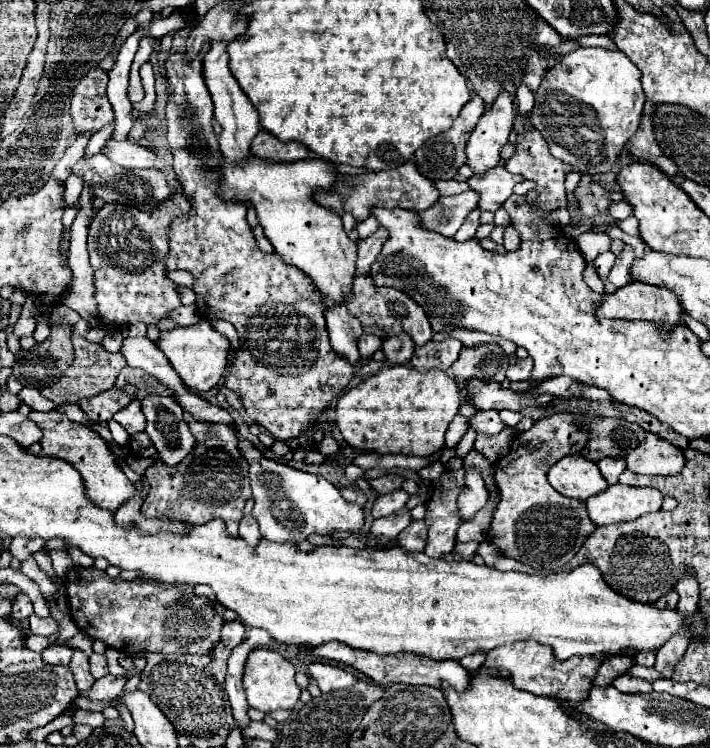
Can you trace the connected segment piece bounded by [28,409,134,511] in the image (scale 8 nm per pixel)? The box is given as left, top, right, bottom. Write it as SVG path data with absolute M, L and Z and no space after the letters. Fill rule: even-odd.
M32 409L28 417L32 421L36 421L44 431L42 441L40 441L40 445L42 445L40 455L42 457L58 457L58 459L72 463L80 471L80 475L86 483L86 495L90 495L90 499L94 499L94 503L98 503L100 507L106 507L110 511L116 511L126 499L132 497L132 493L134 493L132 481L120 471L110 447L96 431L88 429L82 423L70 421L62 411L40 413L40 411Z

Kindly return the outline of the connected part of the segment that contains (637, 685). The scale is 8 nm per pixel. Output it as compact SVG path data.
M628 673L616 677L612 681L612 687L616 687L618 691L622 693L650 693L652 691L652 685L644 679L638 679L638 677L632 677Z

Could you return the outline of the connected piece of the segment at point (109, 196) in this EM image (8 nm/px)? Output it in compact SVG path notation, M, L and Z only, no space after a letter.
M94 155L92 159L84 161L80 159L74 167L74 173L80 173L84 179L90 179L94 185L94 195L102 201L116 201L130 207L136 207L144 213L156 211L160 205L164 205L172 197L172 189L166 183L166 177L158 169L146 169L146 171L126 171L124 167L118 167L112 163L106 155Z

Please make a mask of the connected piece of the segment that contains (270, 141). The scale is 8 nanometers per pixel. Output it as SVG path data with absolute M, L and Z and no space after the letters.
M260 131L252 141L252 153L258 157L266 157L270 161L298 161L308 157L308 149L298 141L282 143L278 137L274 137L268 131Z

